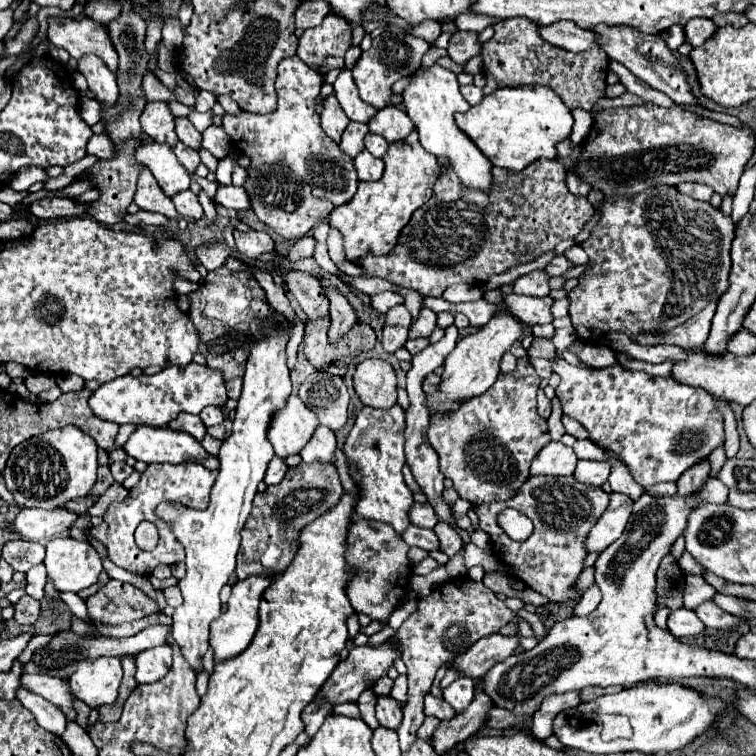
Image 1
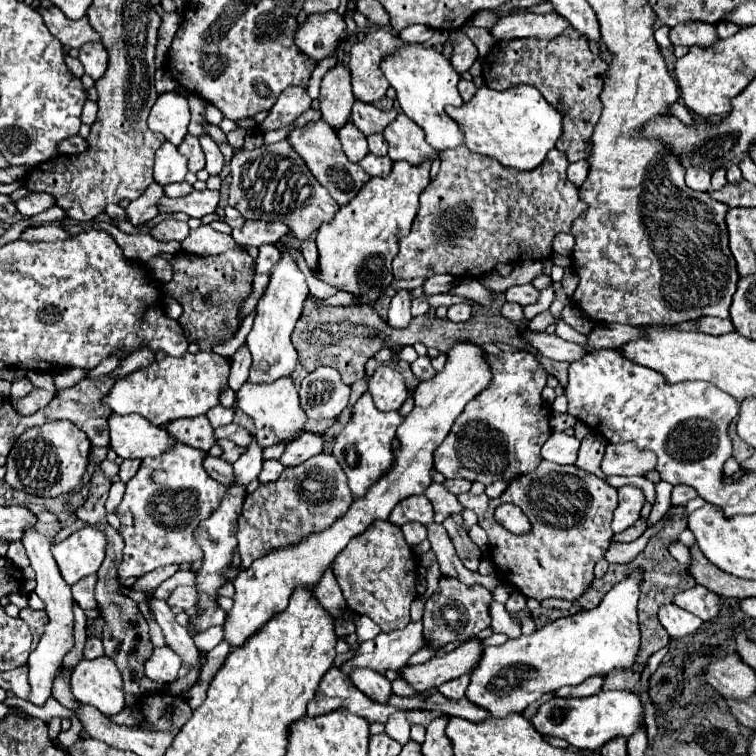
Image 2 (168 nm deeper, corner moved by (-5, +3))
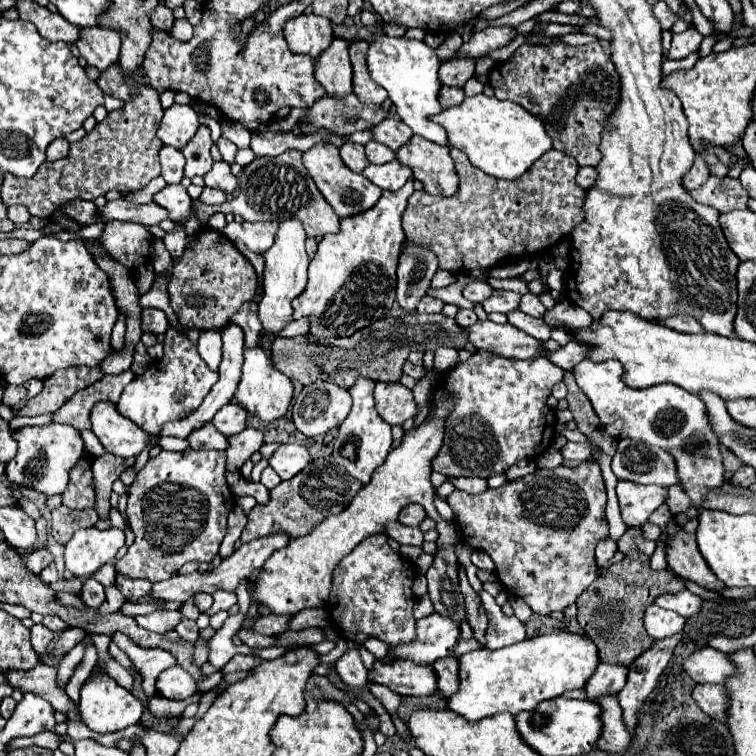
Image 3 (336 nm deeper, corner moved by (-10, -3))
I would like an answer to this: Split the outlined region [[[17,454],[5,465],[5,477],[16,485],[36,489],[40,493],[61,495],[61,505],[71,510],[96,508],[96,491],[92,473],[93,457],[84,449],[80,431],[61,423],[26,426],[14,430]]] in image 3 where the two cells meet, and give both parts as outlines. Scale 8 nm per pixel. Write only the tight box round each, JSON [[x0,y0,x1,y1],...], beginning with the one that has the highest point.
[[5,422,84,495],[61,449,96,510]]

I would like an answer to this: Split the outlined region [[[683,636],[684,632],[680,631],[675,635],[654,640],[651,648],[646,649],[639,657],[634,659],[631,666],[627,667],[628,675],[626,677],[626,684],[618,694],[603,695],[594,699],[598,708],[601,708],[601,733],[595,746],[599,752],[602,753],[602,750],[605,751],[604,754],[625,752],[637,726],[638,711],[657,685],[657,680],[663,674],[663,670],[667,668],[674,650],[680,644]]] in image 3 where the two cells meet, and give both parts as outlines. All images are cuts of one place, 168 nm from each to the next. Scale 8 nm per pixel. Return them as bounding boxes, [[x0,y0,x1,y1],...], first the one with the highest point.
[[617,631,684,734],[594,694,632,754]]

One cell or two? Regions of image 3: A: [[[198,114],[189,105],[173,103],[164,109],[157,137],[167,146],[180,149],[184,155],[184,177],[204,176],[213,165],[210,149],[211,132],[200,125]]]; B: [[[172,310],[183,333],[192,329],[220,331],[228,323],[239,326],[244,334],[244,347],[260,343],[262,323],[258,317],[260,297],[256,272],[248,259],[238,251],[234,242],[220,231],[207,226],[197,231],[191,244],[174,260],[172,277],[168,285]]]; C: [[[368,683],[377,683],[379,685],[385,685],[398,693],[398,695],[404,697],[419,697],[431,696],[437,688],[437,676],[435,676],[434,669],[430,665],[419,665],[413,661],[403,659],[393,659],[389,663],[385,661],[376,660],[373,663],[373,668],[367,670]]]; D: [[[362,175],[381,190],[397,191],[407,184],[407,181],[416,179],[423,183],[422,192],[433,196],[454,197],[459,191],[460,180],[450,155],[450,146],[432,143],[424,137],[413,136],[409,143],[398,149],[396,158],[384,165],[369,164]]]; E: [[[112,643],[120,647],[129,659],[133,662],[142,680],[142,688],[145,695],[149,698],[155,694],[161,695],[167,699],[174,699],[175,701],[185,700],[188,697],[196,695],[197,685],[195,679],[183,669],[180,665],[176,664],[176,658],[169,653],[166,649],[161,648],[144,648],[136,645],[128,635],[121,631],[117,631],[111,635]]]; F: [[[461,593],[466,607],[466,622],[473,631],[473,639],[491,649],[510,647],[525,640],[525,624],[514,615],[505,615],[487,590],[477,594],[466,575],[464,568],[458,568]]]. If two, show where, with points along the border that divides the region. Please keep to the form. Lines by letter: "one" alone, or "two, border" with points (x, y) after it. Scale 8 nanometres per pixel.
A: two, border (200, 126), (191, 137), (180, 149)
B: two, border (257, 296), (244, 301), (231, 315), (230, 321)
C: one
D: two, border (395, 158), (411, 170), (414, 178)
E: two, border (176, 664), (168, 666), (156, 678), (155, 688), (158, 693)
F: two, border (480, 594), (480, 601), (487, 617), (486, 645)

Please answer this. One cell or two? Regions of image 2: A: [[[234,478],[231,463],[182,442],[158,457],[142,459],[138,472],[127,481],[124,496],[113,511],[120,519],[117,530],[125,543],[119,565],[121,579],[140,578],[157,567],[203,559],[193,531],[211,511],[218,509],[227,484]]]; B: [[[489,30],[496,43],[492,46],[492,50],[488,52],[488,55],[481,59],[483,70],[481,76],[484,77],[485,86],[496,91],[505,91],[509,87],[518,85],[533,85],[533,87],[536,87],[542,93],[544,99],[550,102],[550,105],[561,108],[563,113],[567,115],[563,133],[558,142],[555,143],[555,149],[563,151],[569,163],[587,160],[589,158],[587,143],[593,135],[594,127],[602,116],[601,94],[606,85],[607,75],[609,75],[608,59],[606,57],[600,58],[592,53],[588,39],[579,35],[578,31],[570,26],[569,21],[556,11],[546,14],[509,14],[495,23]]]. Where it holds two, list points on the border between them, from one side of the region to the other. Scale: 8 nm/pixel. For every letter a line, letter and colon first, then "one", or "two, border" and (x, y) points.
A: two, border (207, 454), (203, 458), (203, 468), (226, 486)
B: two, border (569, 25), (563, 33), (549, 40), (534, 37), (515, 37), (498, 39), (496, 41)

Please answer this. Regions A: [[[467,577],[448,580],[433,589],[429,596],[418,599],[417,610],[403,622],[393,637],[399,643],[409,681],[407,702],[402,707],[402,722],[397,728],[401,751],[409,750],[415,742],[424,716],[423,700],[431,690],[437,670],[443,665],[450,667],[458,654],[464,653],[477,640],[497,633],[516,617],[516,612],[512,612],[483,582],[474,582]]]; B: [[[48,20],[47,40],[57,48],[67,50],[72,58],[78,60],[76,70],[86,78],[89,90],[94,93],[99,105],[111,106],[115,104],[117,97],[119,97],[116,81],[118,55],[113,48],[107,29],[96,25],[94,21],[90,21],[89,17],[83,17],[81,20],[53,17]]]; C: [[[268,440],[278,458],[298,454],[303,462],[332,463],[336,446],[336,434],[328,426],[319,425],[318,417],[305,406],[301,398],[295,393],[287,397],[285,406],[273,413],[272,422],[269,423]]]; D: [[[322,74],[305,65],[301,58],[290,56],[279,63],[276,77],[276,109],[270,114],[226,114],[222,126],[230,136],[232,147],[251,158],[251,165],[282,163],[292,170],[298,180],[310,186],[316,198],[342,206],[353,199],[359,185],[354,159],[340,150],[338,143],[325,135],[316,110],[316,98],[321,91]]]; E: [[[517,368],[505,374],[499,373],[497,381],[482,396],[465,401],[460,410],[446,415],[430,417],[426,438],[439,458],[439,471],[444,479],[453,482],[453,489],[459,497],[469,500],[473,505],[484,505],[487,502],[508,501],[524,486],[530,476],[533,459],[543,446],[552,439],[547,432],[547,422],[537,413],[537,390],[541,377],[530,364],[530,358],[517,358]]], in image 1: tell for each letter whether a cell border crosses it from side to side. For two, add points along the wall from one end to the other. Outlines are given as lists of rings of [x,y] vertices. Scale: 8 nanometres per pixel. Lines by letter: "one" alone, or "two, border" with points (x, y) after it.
A: one
B: two, border (78, 61), (85, 54), (92, 53), (115, 73)
C: two, border (318, 424), (312, 435), (299, 450), (299, 453)
D: one
E: one

